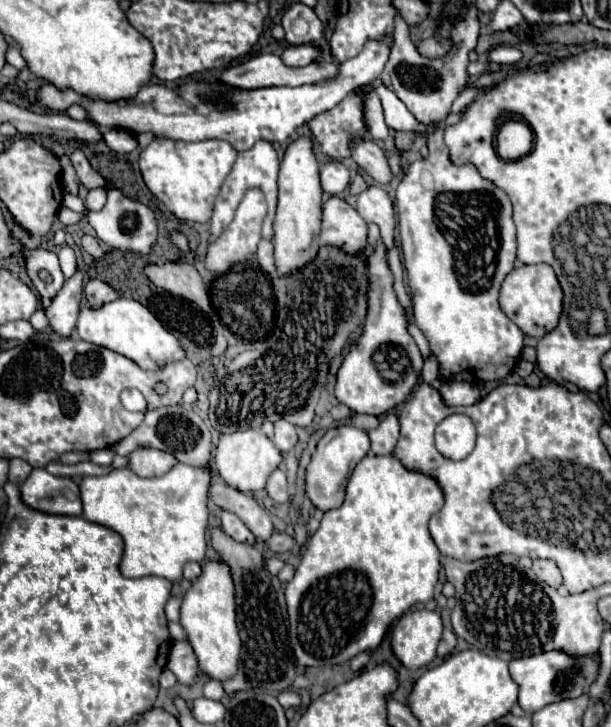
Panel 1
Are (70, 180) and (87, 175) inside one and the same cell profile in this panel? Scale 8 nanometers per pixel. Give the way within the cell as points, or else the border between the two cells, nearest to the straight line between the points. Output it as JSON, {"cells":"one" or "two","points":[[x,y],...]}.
{"cells":"two","points":[[68,154],[70,157],[70,162],[72,162],[72,166],[74,166],[74,170],[76,170],[79,182]]}

